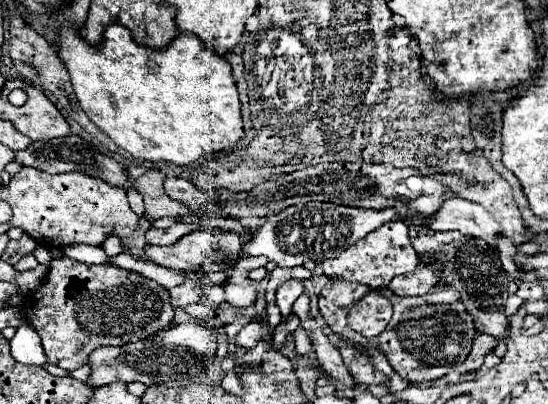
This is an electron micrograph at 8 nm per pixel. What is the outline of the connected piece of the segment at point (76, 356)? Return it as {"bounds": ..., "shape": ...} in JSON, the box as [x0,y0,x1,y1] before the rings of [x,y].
{"bounds":[21,257,173,371],"shape":[[[61,257],[61,259],[53,259],[49,263],[49,273],[43,281],[43,285],[35,291],[31,291],[21,307],[23,307],[23,315],[25,321],[29,325],[33,325],[33,329],[37,329],[41,341],[43,341],[43,349],[47,355],[47,361],[63,367],[67,371],[73,371],[81,365],[85,365],[89,353],[101,345],[127,345],[139,339],[149,339],[153,337],[157,331],[169,327],[171,319],[173,319],[173,307],[169,303],[169,291],[127,269],[119,269],[113,265],[87,265],[81,261],[73,261],[69,257]]]}

